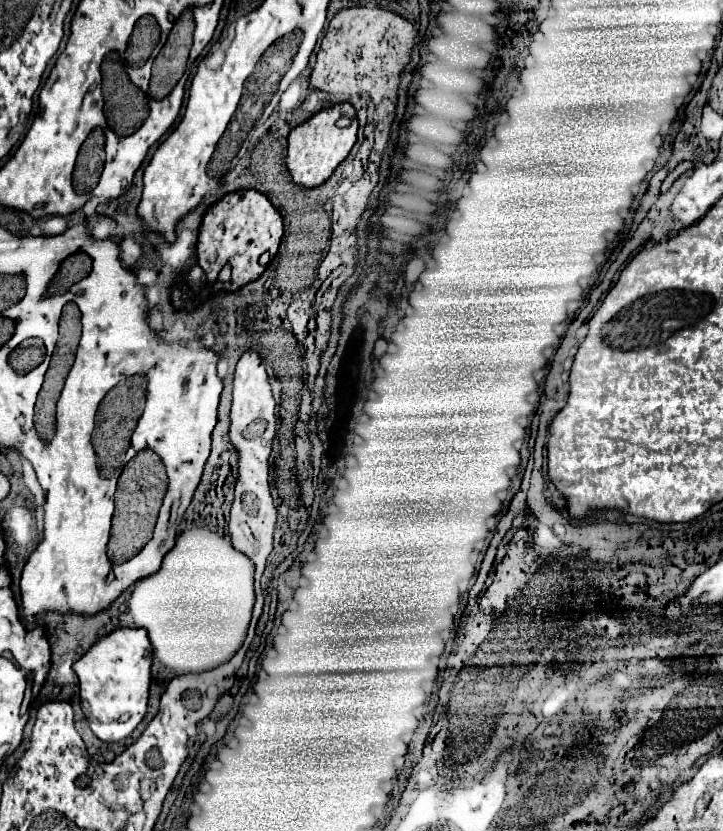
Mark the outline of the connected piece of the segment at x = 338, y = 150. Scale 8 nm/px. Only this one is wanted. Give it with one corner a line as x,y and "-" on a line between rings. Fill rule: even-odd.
345,102
317,112
305,124
293,128
289,134
287,170
293,182
305,188
315,188
325,184
333,174
333,170
349,156
355,142
357,142
357,118
355,118
355,108
351,104
-
343,118
347,122
341,122

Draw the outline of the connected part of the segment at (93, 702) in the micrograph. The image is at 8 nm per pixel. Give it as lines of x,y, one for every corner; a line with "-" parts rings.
119,628
101,638
91,650
73,664
79,676
81,706
91,730
103,742
119,742
127,738
145,718
149,684
151,684
153,648
143,628

